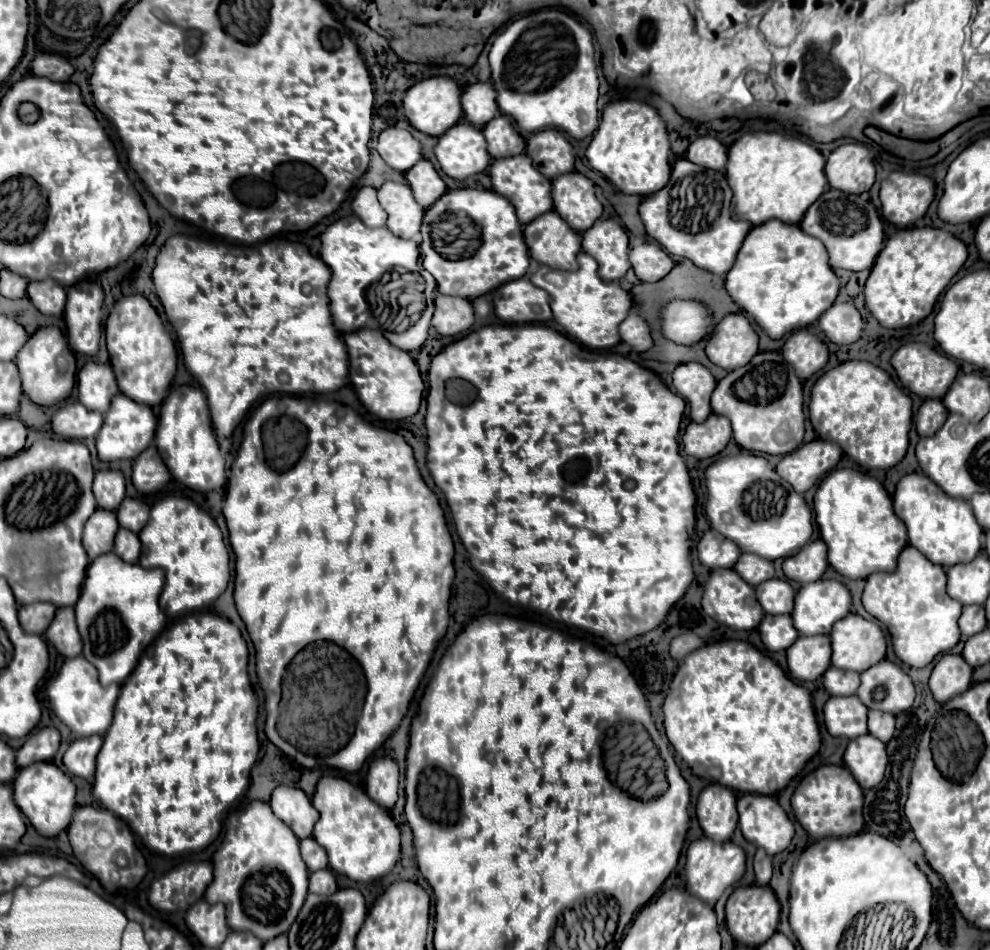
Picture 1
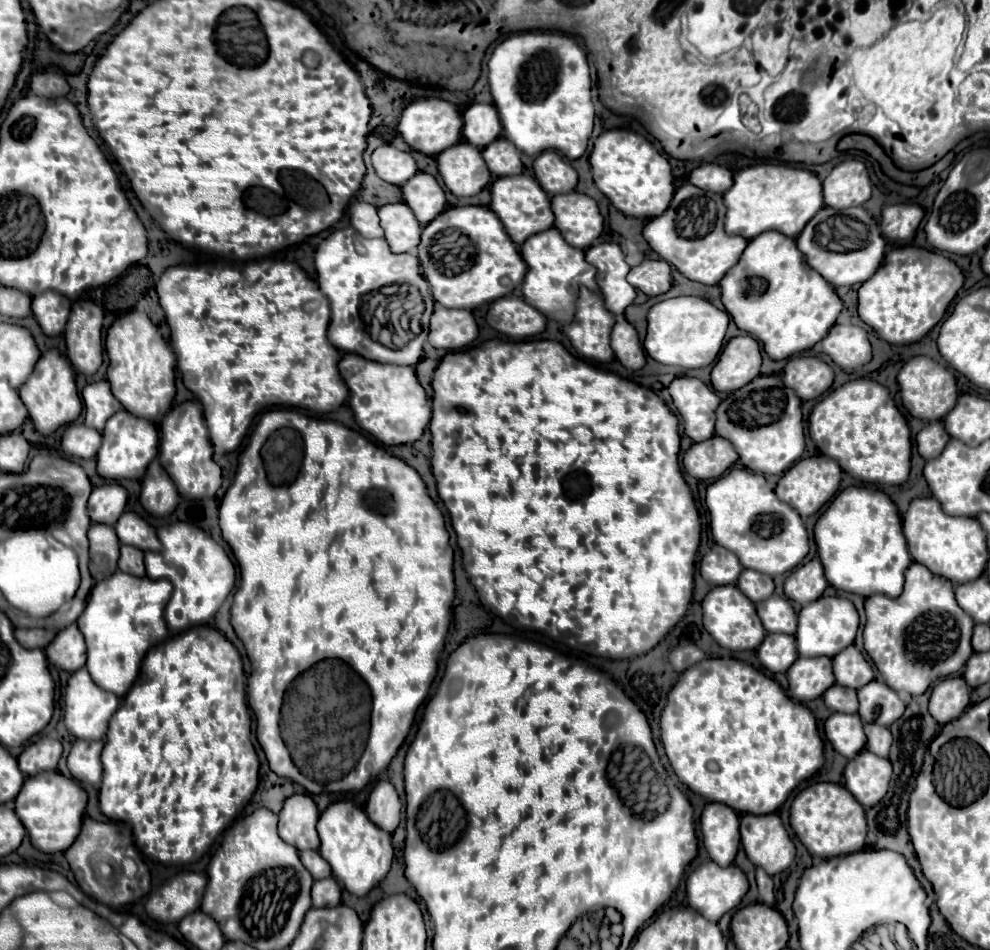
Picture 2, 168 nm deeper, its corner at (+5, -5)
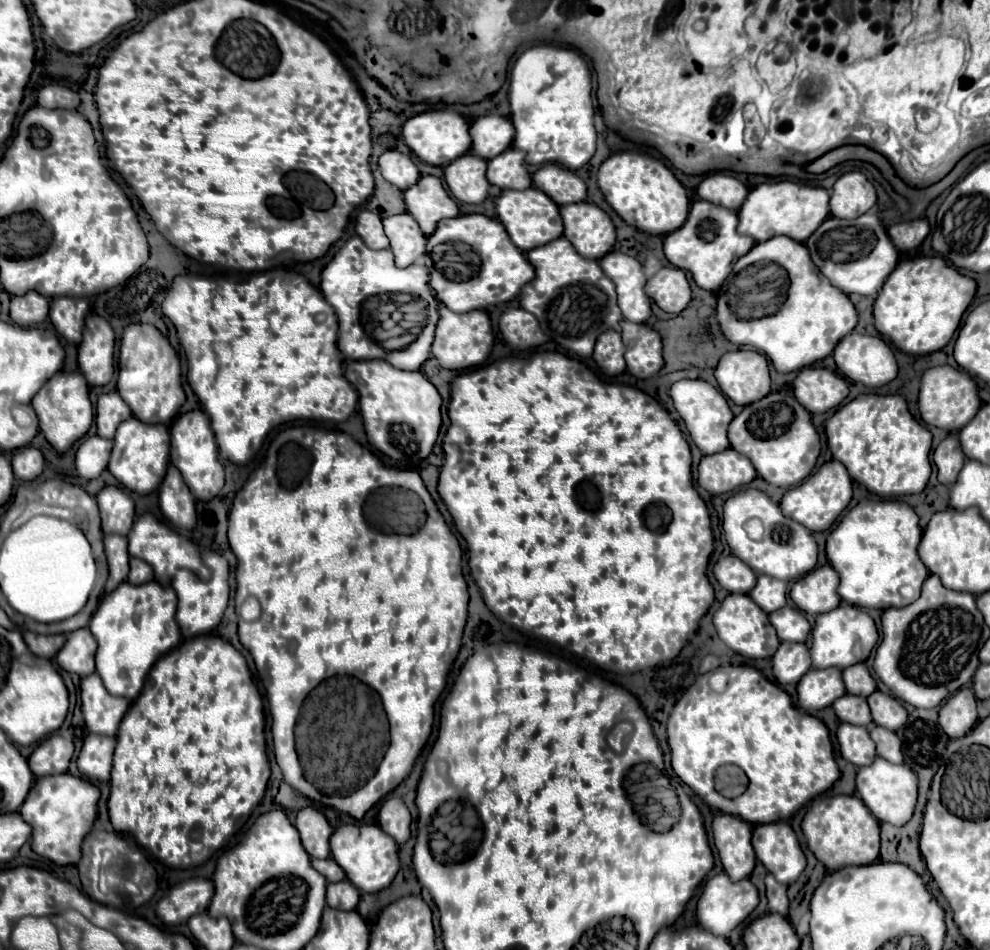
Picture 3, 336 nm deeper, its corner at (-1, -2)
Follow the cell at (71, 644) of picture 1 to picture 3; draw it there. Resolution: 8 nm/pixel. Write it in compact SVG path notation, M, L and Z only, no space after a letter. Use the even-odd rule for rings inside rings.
M83 627L67 635L67 643L57 653L55 661L63 671L87 677L95 673L95 649L95 637L91 637L89 627Z

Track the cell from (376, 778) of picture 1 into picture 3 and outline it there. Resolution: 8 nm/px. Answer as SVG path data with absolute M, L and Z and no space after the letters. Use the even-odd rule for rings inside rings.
M397 797L387 799L379 809L379 825L399 845L409 841L409 837L411 837L411 813L409 813L407 805Z

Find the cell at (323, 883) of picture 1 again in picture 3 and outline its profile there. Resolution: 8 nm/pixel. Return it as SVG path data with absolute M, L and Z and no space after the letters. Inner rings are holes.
M349 881L329 883L327 885L327 905L333 909L353 911L359 903L359 891Z

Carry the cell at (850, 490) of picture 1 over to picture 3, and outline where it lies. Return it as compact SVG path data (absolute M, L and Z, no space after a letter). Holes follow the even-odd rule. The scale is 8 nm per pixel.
M863 501L841 519L841 523L827 537L827 559L831 567L839 573L839 595L843 601L855 607L867 609L889 609L889 607L907 607L919 599L921 585L929 577L929 569L919 559L917 547L921 541L921 527L917 513L899 501Z

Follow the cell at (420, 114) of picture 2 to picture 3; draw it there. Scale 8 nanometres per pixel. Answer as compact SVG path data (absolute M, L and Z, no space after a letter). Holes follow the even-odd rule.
M429 111L409 119L403 127L403 139L423 163L437 165L437 167L449 165L451 161L455 161L455 157L461 157L471 149L467 121L461 115L451 111Z

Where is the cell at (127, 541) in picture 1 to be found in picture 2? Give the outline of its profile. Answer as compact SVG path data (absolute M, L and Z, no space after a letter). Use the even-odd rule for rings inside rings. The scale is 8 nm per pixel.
M121 544L121 548L119 548L119 570L133 574L133 576L145 576L143 550Z

